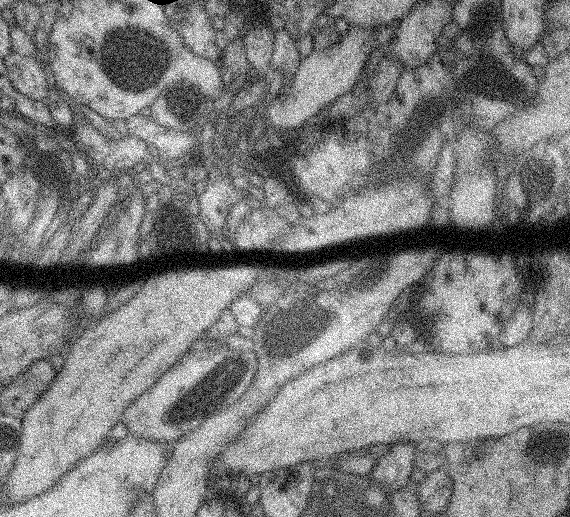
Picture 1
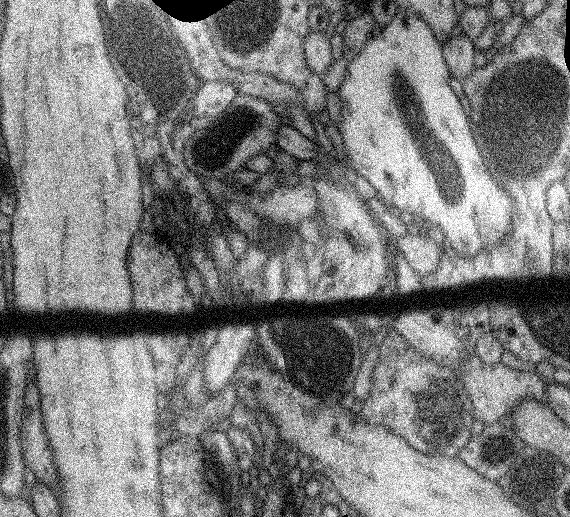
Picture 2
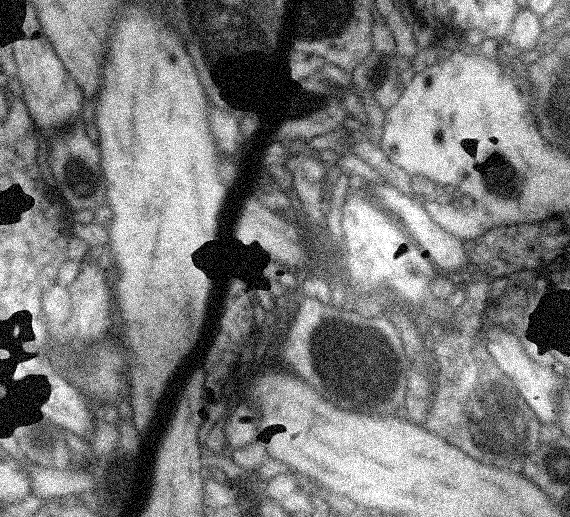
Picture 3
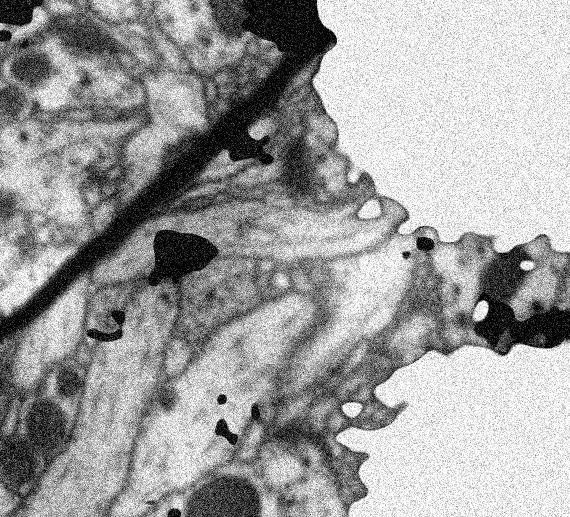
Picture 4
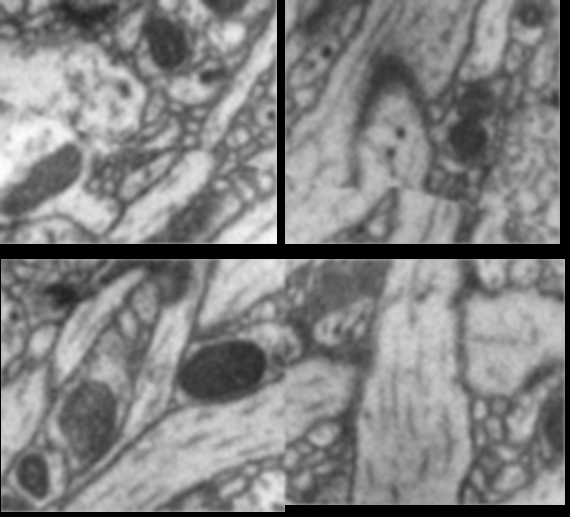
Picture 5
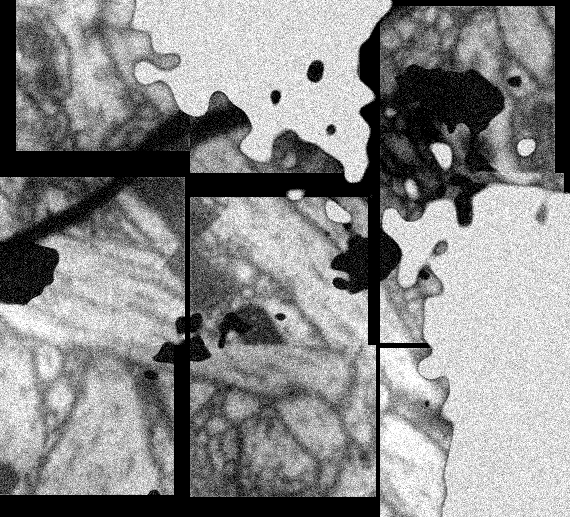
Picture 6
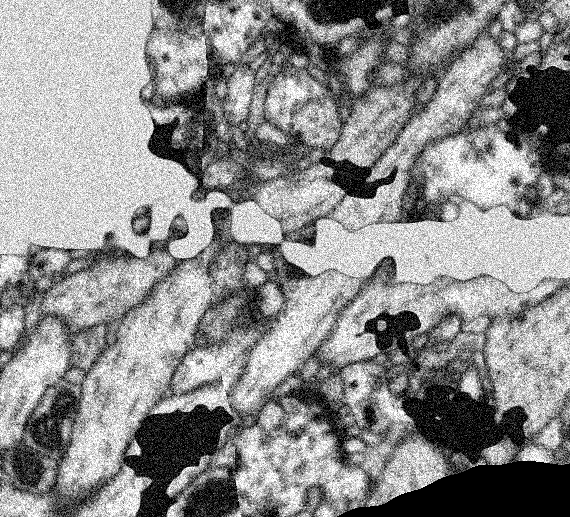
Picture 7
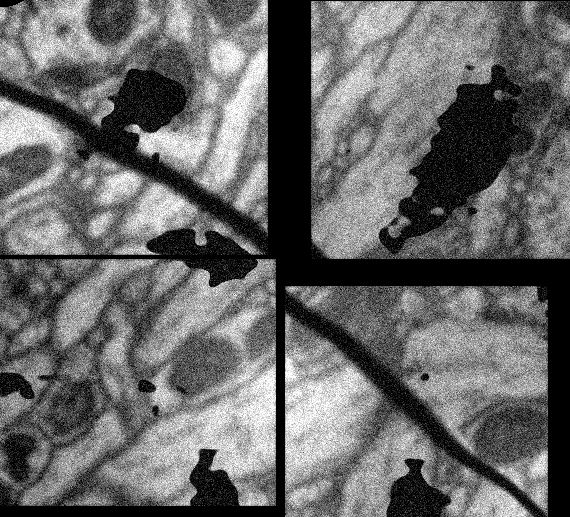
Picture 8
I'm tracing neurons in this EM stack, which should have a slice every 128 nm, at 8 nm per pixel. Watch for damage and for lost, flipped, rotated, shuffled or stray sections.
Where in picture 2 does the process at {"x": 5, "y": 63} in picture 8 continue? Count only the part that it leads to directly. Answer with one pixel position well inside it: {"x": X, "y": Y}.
{"x": 459, "y": 57}

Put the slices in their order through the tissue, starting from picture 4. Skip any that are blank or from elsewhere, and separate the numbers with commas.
4, 7, 1, 6, 8, 5, 3, 2

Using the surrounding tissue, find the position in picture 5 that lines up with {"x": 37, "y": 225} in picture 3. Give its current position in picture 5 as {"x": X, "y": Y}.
{"x": 507, "y": 188}

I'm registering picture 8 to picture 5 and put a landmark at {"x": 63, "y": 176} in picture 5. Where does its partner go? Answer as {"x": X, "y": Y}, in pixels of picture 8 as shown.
{"x": 43, "y": 160}

